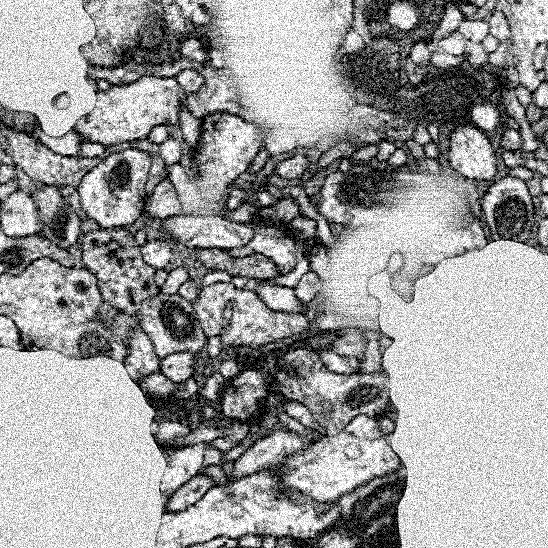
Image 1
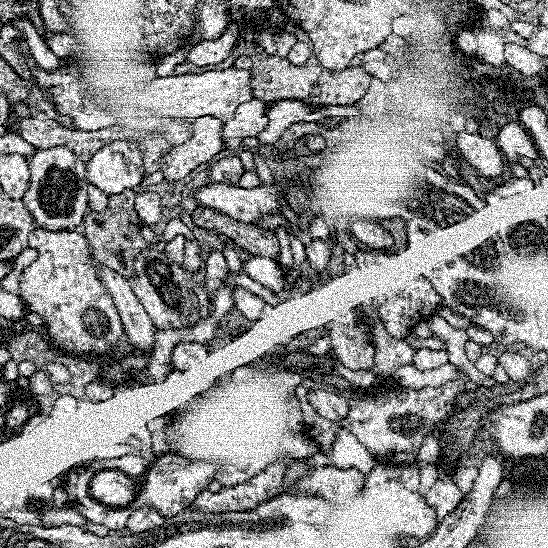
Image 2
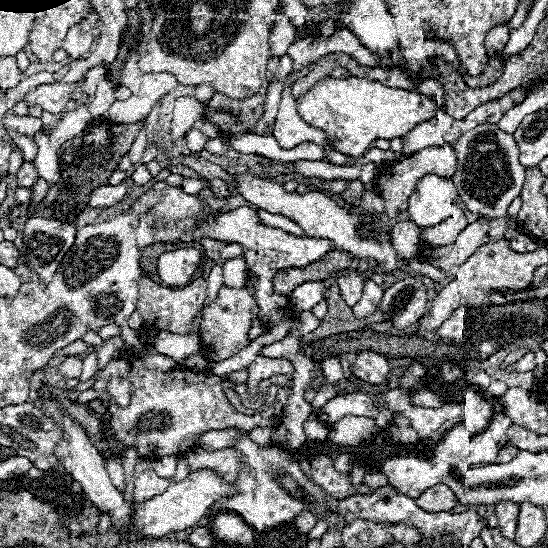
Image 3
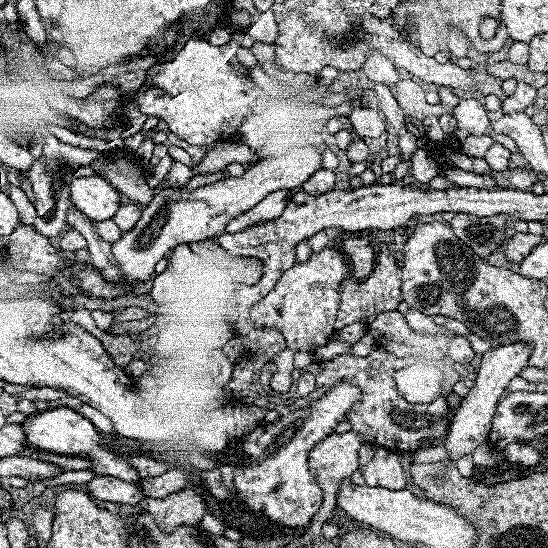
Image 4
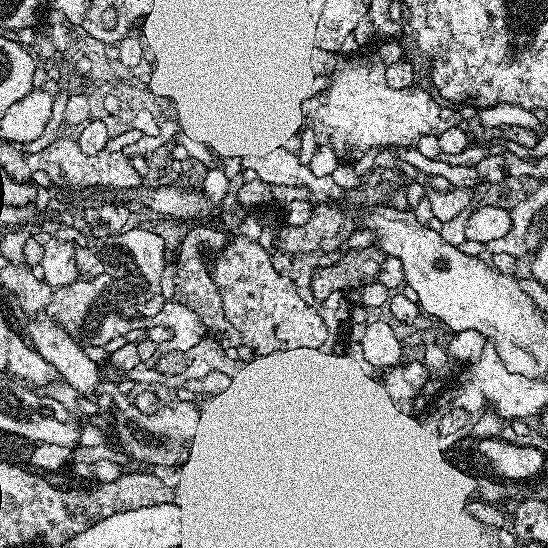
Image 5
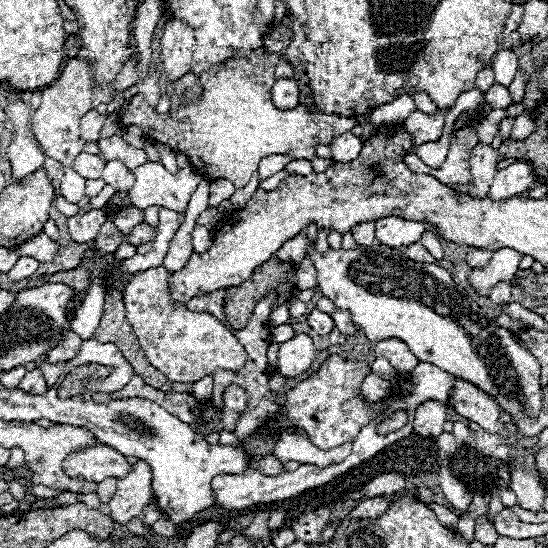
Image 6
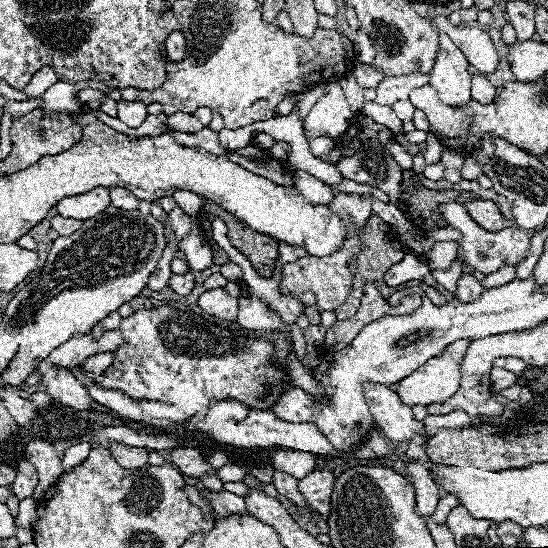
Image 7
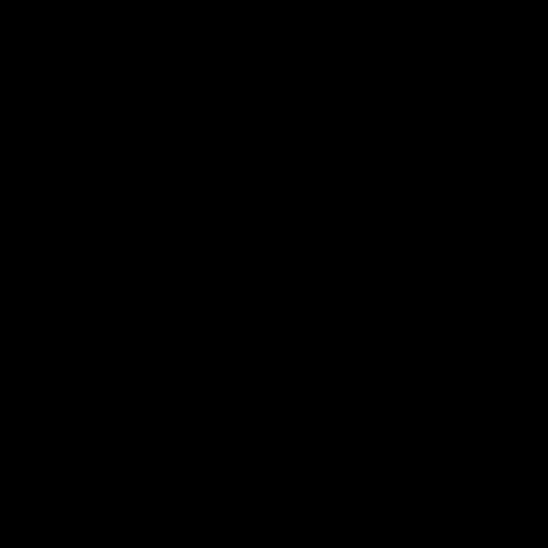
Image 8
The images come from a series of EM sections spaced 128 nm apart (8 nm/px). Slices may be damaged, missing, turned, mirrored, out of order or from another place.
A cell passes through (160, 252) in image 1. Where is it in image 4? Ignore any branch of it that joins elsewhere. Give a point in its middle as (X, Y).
(128, 213)

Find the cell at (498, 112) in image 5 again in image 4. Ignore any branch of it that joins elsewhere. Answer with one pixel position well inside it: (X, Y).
(60, 72)

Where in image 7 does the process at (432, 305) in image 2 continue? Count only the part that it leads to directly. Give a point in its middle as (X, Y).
(380, 250)

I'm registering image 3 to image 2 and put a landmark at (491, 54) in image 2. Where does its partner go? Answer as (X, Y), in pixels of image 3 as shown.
(83, 109)

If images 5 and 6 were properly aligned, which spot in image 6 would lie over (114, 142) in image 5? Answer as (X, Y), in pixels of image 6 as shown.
(14, 197)

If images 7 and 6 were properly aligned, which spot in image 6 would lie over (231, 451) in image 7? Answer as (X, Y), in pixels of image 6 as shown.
(268, 510)

